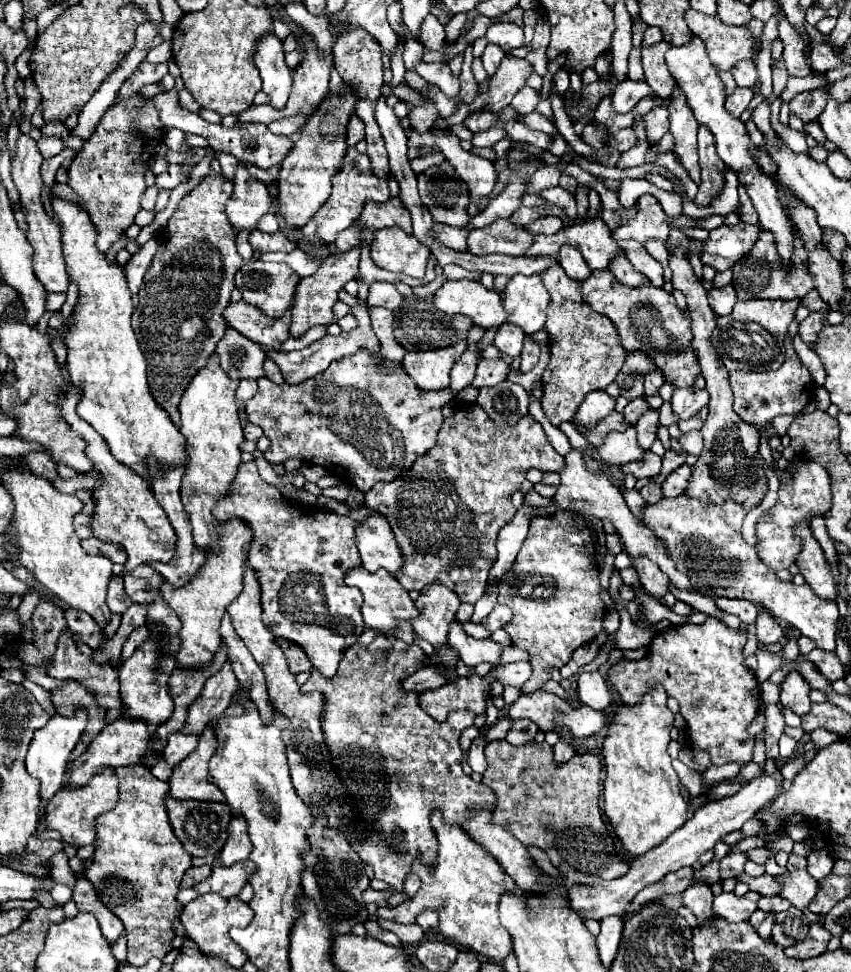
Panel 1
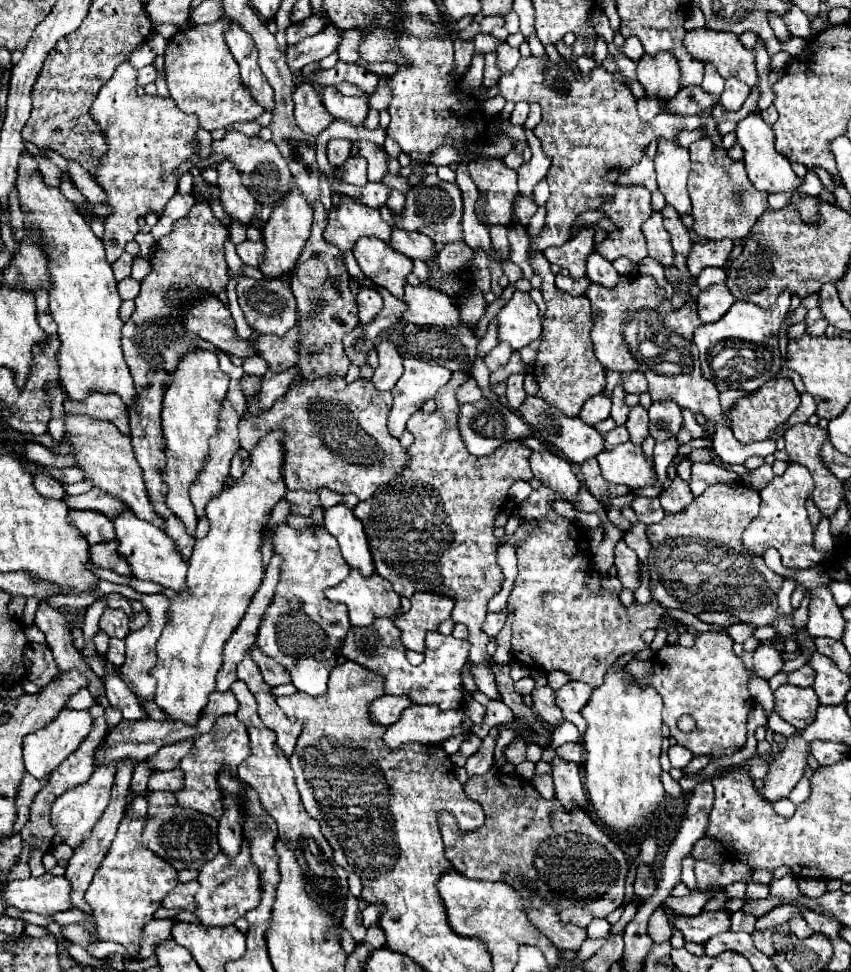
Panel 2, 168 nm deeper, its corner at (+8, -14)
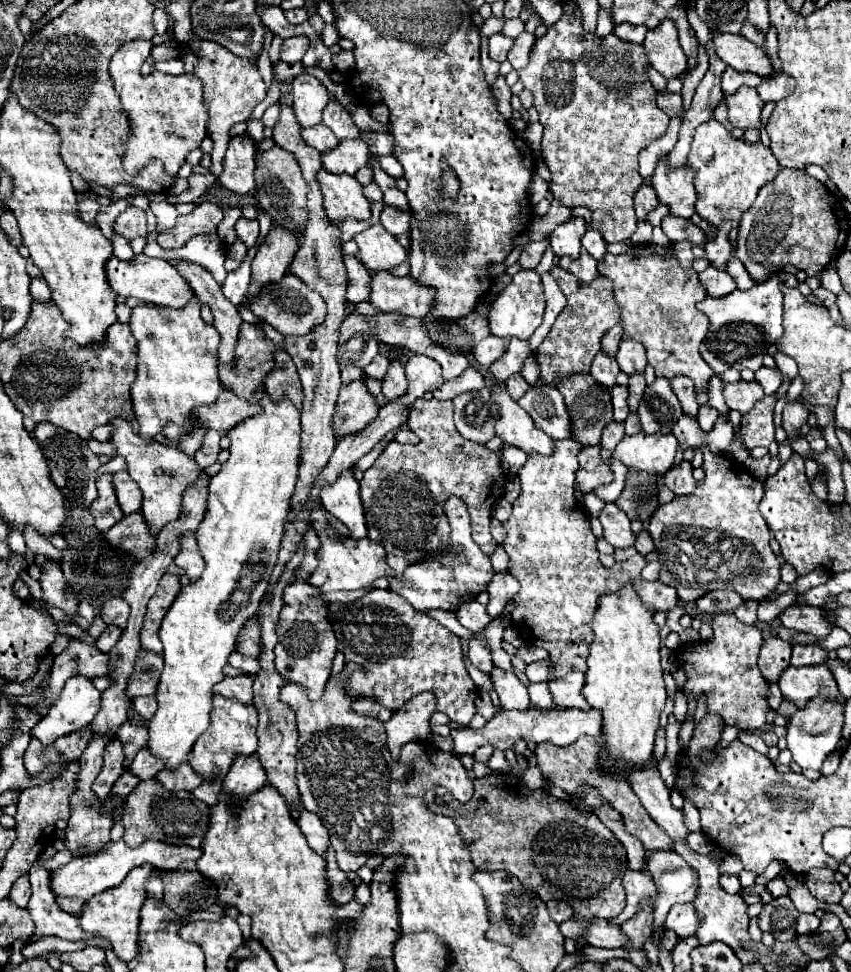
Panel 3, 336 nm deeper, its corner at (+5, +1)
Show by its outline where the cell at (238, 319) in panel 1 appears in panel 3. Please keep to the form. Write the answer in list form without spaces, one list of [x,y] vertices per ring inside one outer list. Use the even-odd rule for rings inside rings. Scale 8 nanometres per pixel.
[[[144,253],[136,255],[130,261],[120,261],[116,257],[110,257],[108,265],[106,265],[106,275],[110,281],[110,287],[122,295],[122,297],[136,297],[148,303],[156,303],[162,307],[172,307],[172,309],[182,309],[184,305],[188,305],[196,295],[190,289],[188,281],[178,273],[176,267],[172,267],[168,261],[164,259],[152,259],[146,257]]]

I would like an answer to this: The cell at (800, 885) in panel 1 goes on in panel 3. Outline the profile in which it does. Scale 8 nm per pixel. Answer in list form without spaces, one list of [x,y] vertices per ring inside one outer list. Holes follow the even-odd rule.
[[[800,913],[798,921],[796,921],[796,933],[814,933],[814,929],[818,929],[820,919],[814,913]]]

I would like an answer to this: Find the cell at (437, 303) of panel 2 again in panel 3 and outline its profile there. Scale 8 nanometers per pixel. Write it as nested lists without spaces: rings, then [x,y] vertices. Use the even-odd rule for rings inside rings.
[[[390,271],[374,273],[370,303],[384,313],[424,319],[434,305],[436,291],[430,285],[418,283],[410,275],[396,277]]]

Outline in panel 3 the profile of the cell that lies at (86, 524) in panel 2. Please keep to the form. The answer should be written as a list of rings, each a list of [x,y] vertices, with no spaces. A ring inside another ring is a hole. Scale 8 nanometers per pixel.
[[[102,475],[96,479],[96,487],[98,487],[98,499],[92,501],[90,505],[90,513],[94,517],[94,525],[98,527],[98,531],[108,531],[112,525],[116,525],[124,513],[114,497],[114,487],[110,485],[110,477],[112,475]]]

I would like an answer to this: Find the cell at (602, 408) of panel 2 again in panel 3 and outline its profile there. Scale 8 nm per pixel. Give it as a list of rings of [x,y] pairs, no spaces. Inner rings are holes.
[[[598,353],[592,361],[592,369],[590,375],[608,391],[612,391],[612,387],[616,385],[616,375],[620,373],[618,363],[614,357],[608,357],[604,353]]]

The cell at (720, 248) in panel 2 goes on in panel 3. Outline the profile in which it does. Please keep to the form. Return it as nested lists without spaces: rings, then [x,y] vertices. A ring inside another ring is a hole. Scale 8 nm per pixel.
[[[668,215],[662,219],[662,231],[668,235],[668,239],[672,243],[678,243],[678,241],[690,241],[694,247],[696,245],[704,245],[706,241],[710,241],[710,237],[694,223],[690,223],[690,219],[682,219],[682,217],[674,217],[674,215]]]

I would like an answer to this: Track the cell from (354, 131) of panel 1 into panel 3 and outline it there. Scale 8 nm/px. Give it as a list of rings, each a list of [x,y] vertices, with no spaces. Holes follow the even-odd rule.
[[[320,123],[320,125],[316,125],[316,127],[310,127],[310,129],[302,129],[302,139],[304,139],[308,145],[316,147],[320,153],[334,149],[334,145],[340,143],[340,139],[338,139],[338,137],[332,133],[332,129],[326,127],[324,123]]]

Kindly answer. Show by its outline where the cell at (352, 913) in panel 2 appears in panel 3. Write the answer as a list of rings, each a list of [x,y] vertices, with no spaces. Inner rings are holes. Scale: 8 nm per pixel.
[[[330,847],[330,857],[326,857],[326,877],[330,877],[330,893],[334,893],[334,901],[340,905],[350,903],[354,899],[356,885],[346,877],[346,873],[336,865],[334,849]]]

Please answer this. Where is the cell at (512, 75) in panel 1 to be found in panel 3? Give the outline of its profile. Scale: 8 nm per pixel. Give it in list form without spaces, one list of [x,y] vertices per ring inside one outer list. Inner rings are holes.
[[[576,11],[572,15],[564,13],[556,25],[548,27],[544,37],[536,39],[530,63],[518,71],[524,89],[530,89],[534,95],[534,107],[538,109],[539,122],[544,127],[542,157],[552,173],[550,193],[566,207],[584,205],[592,209],[594,217],[590,227],[600,231],[606,243],[620,243],[630,239],[636,231],[638,219],[634,213],[634,193],[644,181],[638,173],[638,153],[668,129],[668,115],[656,105],[656,89],[644,73],[646,67],[648,61],[642,45],[618,41],[614,35],[600,39],[584,33],[582,15]],[[634,83],[636,97],[628,91]]]

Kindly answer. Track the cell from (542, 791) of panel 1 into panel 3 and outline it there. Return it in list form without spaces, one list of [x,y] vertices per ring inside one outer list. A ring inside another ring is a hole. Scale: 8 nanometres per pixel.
[[[490,773],[474,781],[474,797],[466,805],[432,805],[448,815],[472,853],[472,863],[480,871],[508,871],[530,887],[542,901],[564,899],[574,905],[574,917],[616,917],[624,905],[622,875],[628,871],[626,849],[614,833],[598,821],[594,813],[580,811],[568,801],[556,799],[544,789],[528,789],[514,773]]]

